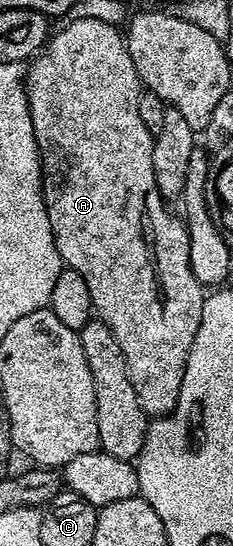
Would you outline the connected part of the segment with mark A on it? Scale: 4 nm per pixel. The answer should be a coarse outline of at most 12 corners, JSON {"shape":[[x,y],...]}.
{"shape":[[123,33],[26,70],[65,267],[138,404],[176,409],[206,290]]}

